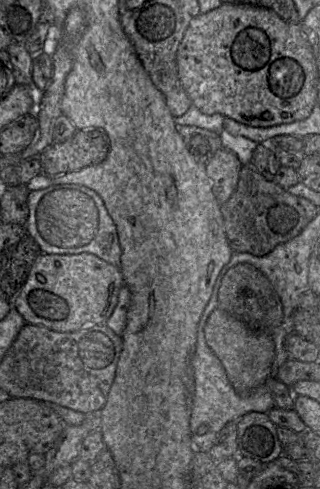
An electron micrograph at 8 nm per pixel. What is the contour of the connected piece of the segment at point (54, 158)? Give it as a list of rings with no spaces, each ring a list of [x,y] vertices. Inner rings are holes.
[[[100,128],[78,130],[64,142],[53,142],[38,156],[43,173],[55,176],[95,165],[107,157],[110,140]]]

